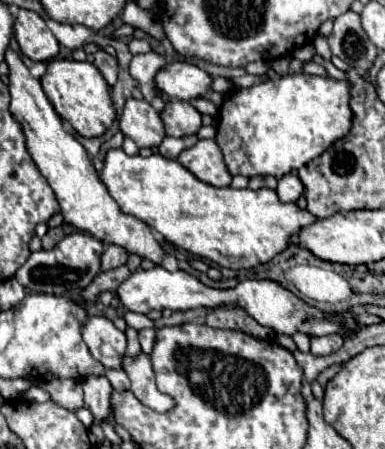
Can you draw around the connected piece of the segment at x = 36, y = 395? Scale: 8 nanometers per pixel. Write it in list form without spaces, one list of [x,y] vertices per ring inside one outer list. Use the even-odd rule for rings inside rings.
[[[32,385],[24,395],[26,395],[26,399],[28,399],[28,401],[34,401],[34,403],[44,403],[44,401],[48,401],[48,399],[50,399],[50,397],[48,397],[48,393],[46,393],[44,389],[40,389],[38,385]]]

